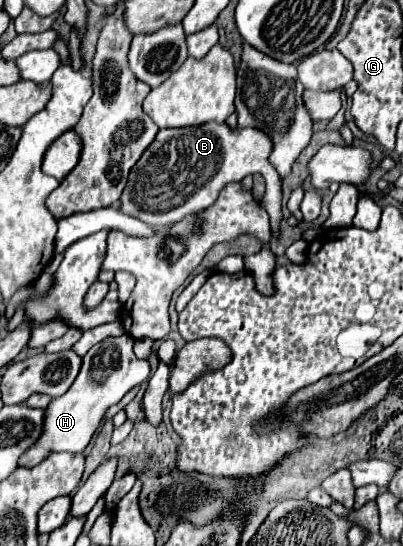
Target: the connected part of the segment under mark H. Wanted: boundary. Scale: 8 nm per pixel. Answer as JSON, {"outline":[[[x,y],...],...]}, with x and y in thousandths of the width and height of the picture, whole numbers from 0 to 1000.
{"outline":[[[325,615],[266,619],[251,630],[231,634],[206,652],[206,670],[181,707],[156,725],[127,733],[127,740],[112,747],[112,780],[102,802],[92,802],[72,828],[52,832],[47,853],[82,857],[132,828],[201,832],[226,810],[236,788],[246,784],[266,747],[290,740],[310,725],[310,718],[350,703],[360,692],[370,692],[370,663],[335,656]]]}

